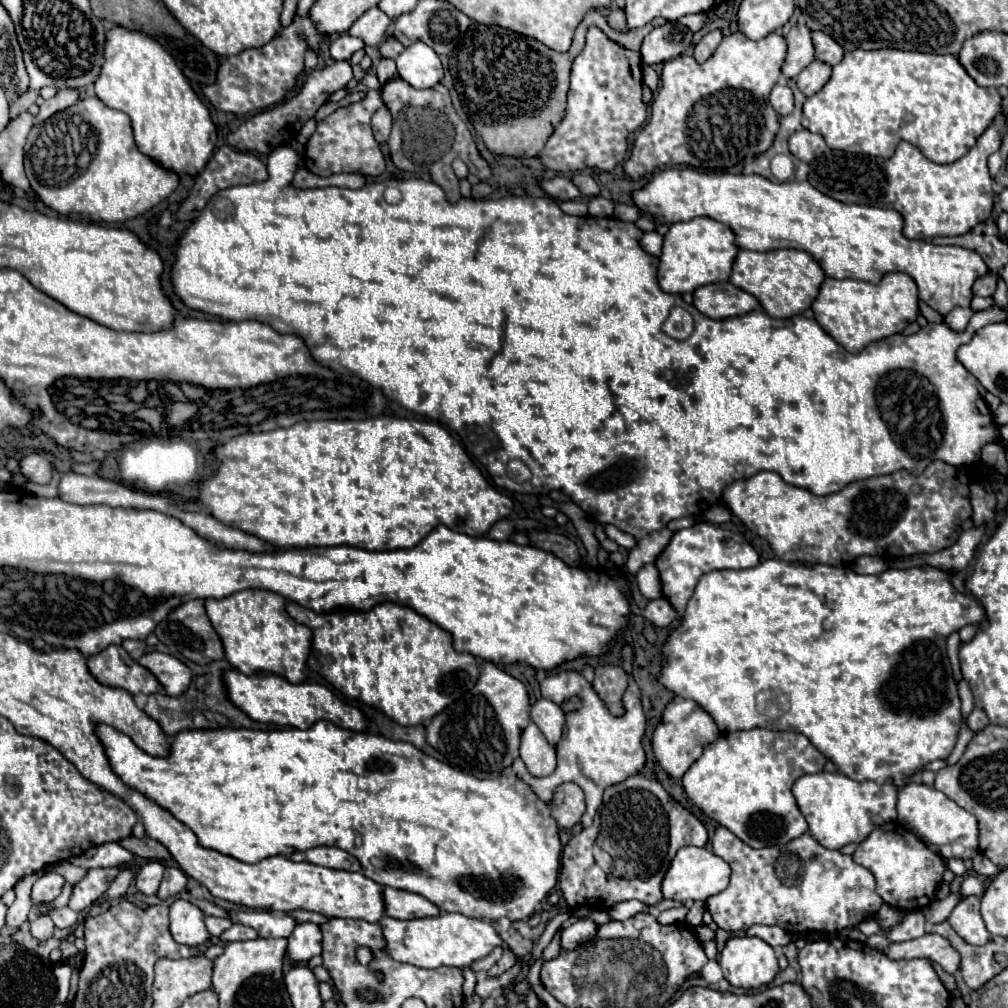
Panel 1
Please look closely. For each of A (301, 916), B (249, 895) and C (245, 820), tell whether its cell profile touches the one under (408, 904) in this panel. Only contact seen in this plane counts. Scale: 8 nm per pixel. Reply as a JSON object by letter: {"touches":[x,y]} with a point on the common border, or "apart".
{"A":"apart","B":{"touches":[383,900]},"C":{"touches":[415,893]}}

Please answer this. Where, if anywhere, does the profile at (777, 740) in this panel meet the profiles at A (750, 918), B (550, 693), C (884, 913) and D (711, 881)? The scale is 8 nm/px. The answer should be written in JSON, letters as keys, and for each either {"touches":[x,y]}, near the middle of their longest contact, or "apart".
{"A":{"touches":[760,847]},"B":"apart","C":"apart","D":"apart"}

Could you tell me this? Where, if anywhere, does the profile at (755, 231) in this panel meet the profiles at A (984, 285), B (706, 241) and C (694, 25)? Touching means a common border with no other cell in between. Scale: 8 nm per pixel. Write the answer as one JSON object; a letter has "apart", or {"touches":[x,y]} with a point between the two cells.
{"A":{"touches":[975,280]},"B":{"touches":[713,219]},"C":"apart"}

